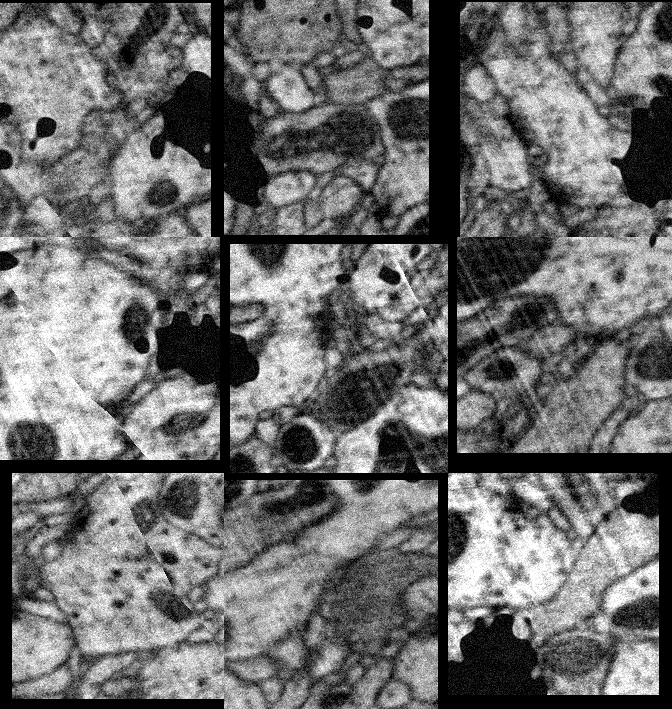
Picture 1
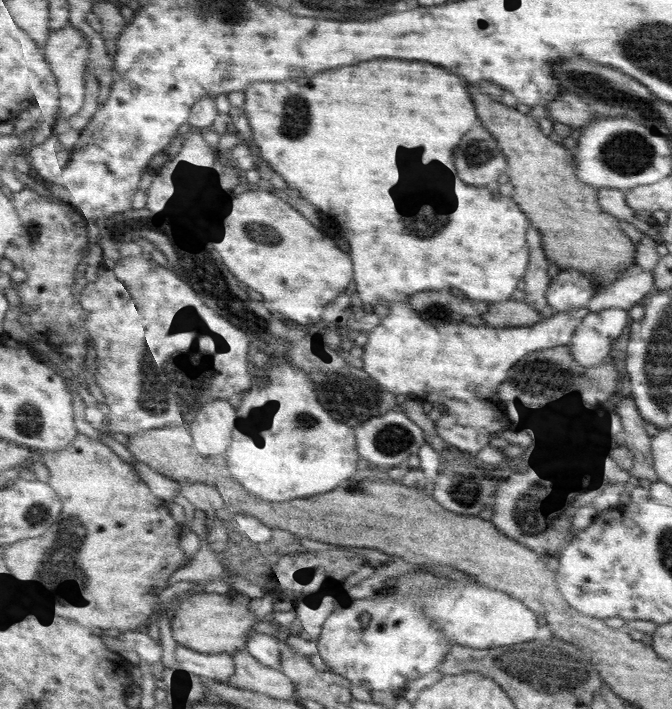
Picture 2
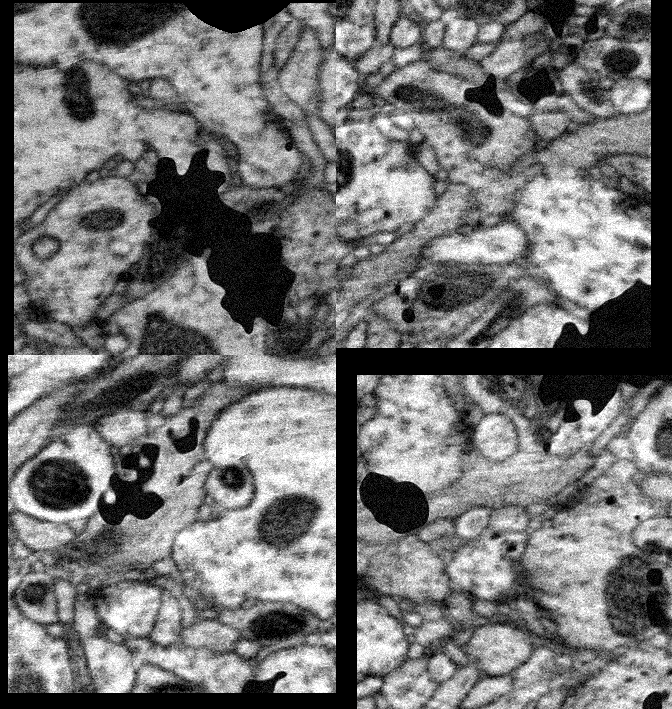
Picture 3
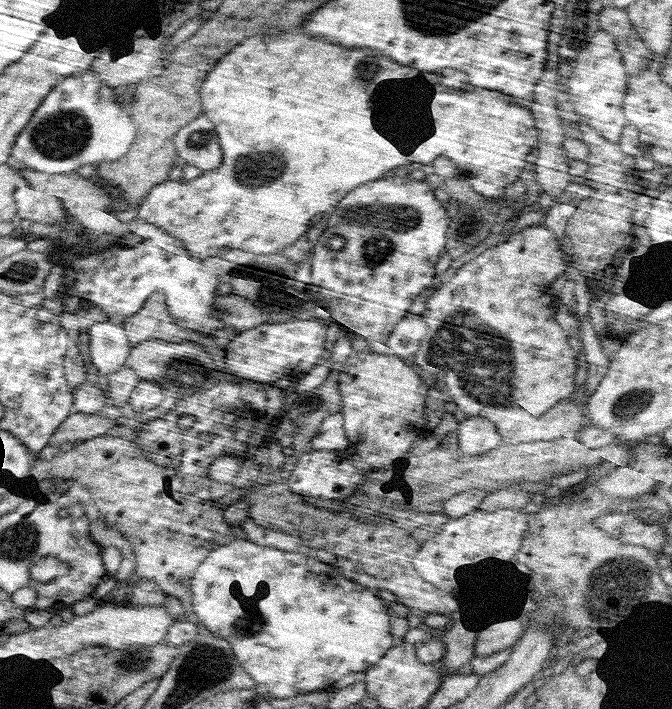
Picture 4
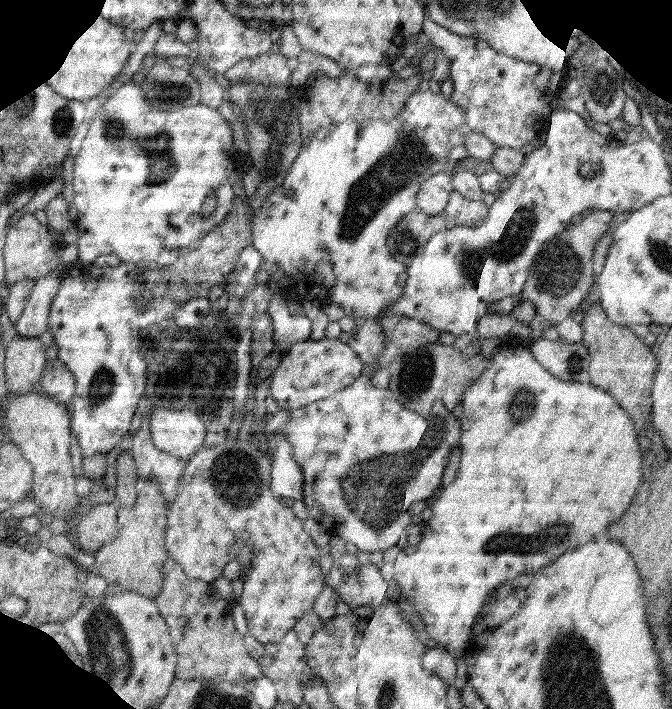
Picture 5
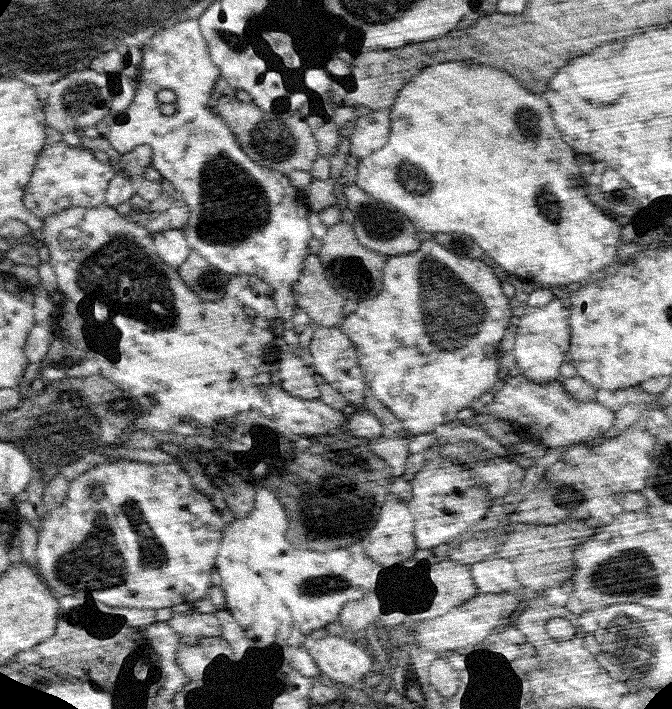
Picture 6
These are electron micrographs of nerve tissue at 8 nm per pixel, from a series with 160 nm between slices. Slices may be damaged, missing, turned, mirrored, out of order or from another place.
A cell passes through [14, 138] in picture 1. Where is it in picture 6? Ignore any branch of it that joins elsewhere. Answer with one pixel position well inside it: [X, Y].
[390, 541]

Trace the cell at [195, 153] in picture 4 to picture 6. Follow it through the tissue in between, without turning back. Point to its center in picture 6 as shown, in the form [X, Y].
[370, 133]

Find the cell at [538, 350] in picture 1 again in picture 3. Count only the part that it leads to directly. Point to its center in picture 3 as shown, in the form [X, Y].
[120, 428]

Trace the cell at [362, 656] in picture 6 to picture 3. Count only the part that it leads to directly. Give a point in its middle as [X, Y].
[499, 649]

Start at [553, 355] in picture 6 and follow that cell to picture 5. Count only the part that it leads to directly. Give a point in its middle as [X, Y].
[547, 465]

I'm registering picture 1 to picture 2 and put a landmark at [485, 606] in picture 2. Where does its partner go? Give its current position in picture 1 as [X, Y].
[638, 591]

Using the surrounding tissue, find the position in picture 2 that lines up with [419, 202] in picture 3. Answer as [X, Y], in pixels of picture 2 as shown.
[588, 583]

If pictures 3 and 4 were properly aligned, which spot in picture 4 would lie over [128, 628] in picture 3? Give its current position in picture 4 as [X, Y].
[122, 302]

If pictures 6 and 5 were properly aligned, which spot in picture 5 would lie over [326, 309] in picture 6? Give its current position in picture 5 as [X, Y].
[376, 361]

